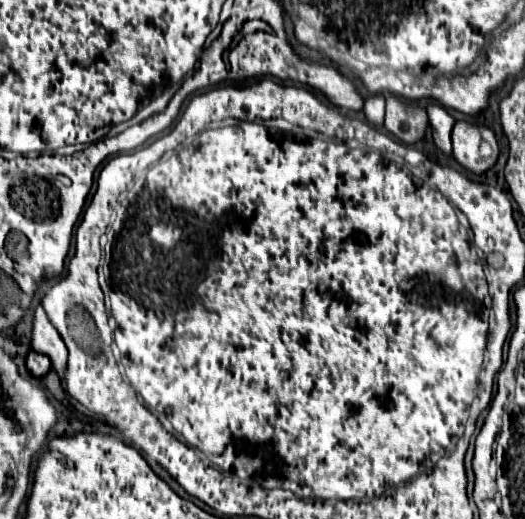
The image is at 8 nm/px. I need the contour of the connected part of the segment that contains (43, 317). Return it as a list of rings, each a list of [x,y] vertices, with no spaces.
[[[37,305],[35,315],[33,315],[31,347],[51,359],[53,369],[57,369],[61,383],[63,383],[63,373],[65,373],[65,365],[67,365],[67,347],[65,347],[59,331],[49,321],[43,305]]]

